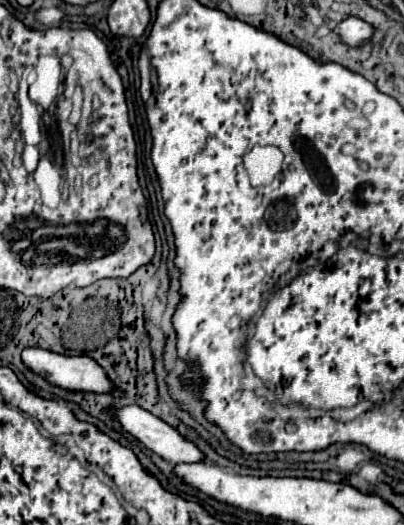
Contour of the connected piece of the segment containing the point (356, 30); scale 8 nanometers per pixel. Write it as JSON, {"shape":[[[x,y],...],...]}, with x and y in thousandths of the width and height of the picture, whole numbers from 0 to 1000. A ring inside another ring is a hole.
{"shape":[[[874,30],[859,34],[859,38],[849,38],[839,53],[844,53],[844,76],[854,84],[864,84],[864,88],[894,88],[923,65],[923,50],[918,46],[899,42],[889,34],[874,34]]]}

